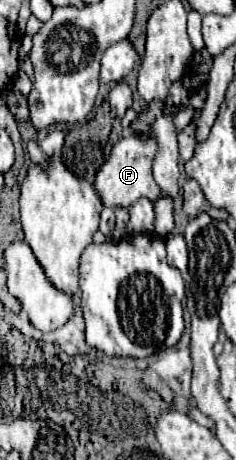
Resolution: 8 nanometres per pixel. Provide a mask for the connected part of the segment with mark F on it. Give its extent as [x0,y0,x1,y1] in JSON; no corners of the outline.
[93,133,161,207]

